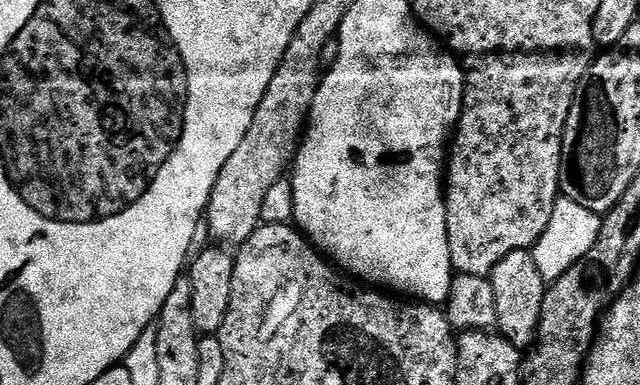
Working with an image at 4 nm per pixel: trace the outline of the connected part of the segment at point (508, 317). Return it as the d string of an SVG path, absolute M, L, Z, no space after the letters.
M531 251L506 254L506 258L502 258L502 262L498 262L492 268L490 279L494 286L496 328L499 335L516 349L527 349L535 341L540 330L542 298L546 287L542 274L538 274L538 266Z

